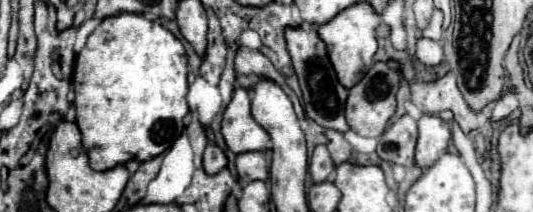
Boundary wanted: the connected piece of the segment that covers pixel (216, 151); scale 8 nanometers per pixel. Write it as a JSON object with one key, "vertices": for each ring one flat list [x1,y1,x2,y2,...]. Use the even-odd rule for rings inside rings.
{"vertices":[[208,143,206,151,204,151,204,169,206,169,206,173,218,173,226,165,228,165,228,159,226,159,224,151,216,143]]}

